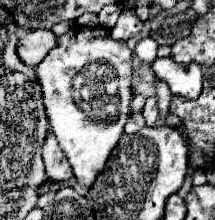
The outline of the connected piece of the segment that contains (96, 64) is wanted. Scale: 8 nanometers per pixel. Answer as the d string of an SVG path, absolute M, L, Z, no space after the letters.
M71 27L65 35L57 37L57 47L47 53L47 57L37 65L37 79L43 89L43 101L47 119L51 125L53 135L57 137L59 147L67 155L75 179L87 191L95 183L95 177L107 165L111 151L115 149L117 141L123 135L123 125L131 113L129 101L133 97L133 53L125 41L111 39L109 31L103 27Z

